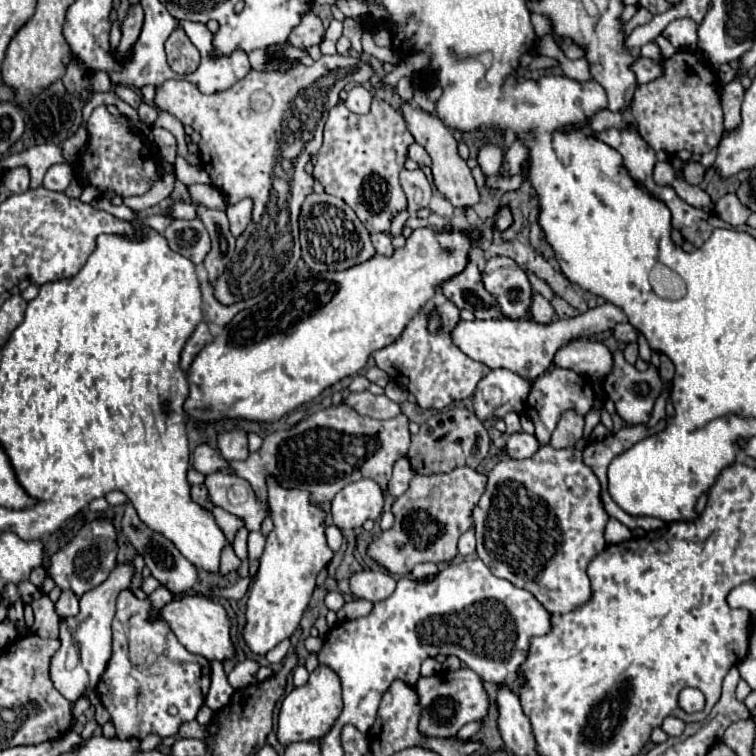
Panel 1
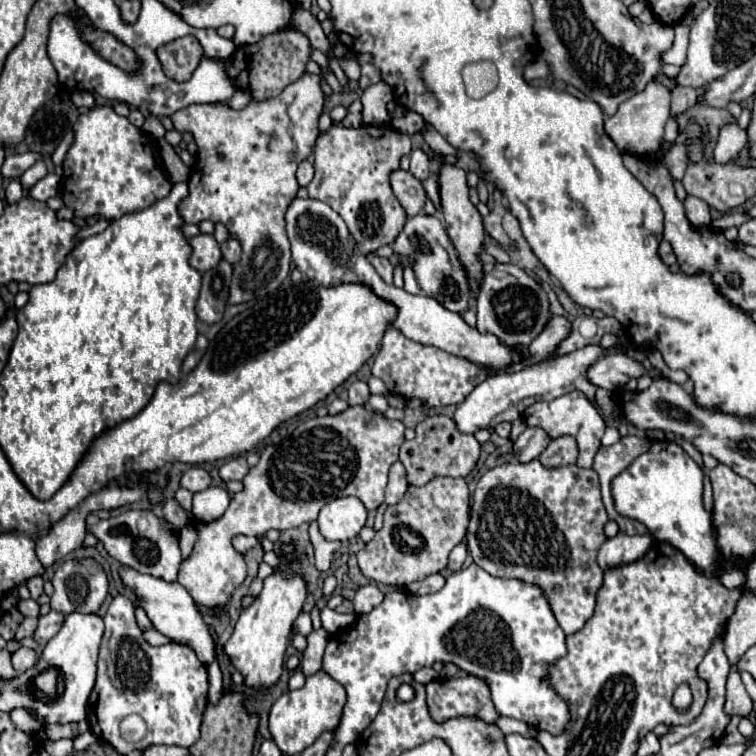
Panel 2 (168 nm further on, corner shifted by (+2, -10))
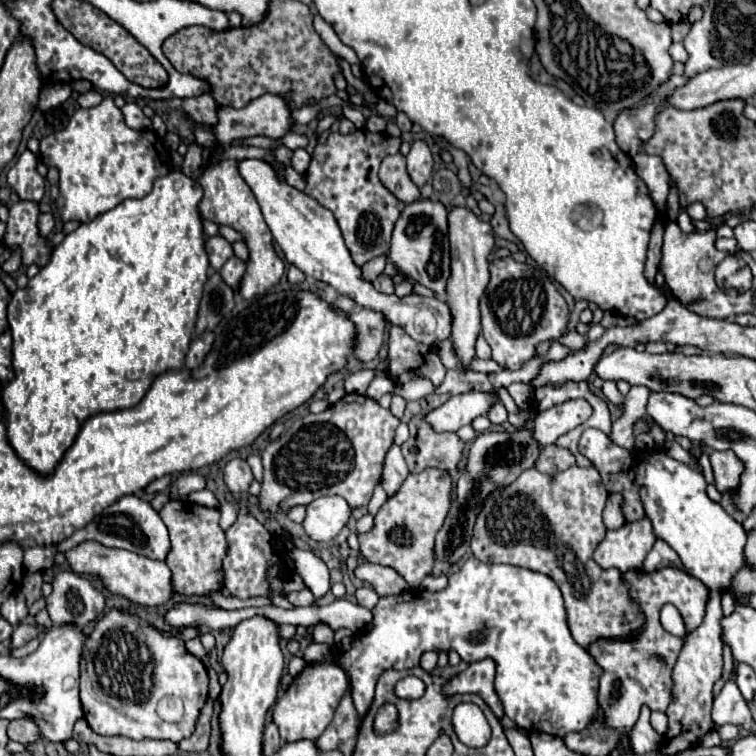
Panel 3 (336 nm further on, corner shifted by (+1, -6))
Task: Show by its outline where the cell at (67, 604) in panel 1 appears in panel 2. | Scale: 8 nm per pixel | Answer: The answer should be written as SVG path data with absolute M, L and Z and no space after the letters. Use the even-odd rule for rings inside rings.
M50 610L46 616L40 616L38 628L34 630L34 636L32 636L32 638L34 638L40 646L44 646L44 644L56 634L56 630L60 630L62 622L64 622L64 616L62 616L60 612L56 612L56 610Z

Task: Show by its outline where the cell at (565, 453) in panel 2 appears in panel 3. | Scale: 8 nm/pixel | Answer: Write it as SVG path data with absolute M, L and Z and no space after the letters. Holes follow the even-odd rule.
M551 444L541 450L541 454L535 462L535 468L543 474L555 474L555 472L571 468L573 464L575 464L575 456L569 450Z

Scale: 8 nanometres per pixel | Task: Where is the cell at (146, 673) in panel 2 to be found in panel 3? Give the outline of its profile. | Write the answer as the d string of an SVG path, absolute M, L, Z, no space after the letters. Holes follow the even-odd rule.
M111 608L87 638L83 662L87 674L83 676L85 686L81 686L81 698L89 692L95 700L107 702L111 708L121 710L127 718L135 720L135 726L123 728L119 736L179 742L195 732L199 712L209 694L209 676L203 662L185 650L181 638L163 636L163 632L137 614ZM163 696L177 696L183 700L185 714L179 722L169 724L157 714L155 708Z

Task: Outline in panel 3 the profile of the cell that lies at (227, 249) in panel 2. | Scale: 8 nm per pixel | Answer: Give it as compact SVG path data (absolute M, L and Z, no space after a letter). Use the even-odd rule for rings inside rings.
M231 256L231 258L223 264L223 268L221 268L223 280L225 280L229 286L233 286L235 290L237 290L237 284L239 284L243 272L245 272L245 262L243 262L239 256Z

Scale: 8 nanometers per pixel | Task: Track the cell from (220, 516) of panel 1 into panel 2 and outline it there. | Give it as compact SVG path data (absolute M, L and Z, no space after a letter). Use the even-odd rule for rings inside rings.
M348 406L344 412L324 418L306 420L298 426L298 438L286 438L280 444L270 444L260 454L258 466L250 468L244 478L244 490L238 492L224 516L212 522L198 524L198 540L192 548L192 554L180 562L178 582L190 592L196 606L218 608L224 606L234 590L246 578L246 563L232 545L232 536L236 534L266 534L268 530L288 530L304 522L316 520L320 508L342 496L356 496L362 500L366 510L376 510L384 502L384 488L388 480L388 468L398 460L398 450L404 442L404 424L400 420L388 420L382 412L370 412L366 406Z

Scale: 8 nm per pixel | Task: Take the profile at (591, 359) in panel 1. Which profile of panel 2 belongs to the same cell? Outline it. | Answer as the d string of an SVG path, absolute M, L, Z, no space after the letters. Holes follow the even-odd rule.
M608 352L588 368L588 380L596 386L606 388L606 390L622 388L622 386L626 386L628 376L640 378L642 374L648 374L652 380L662 378L662 372L658 368L646 370L642 366L642 362L632 360L624 352Z

